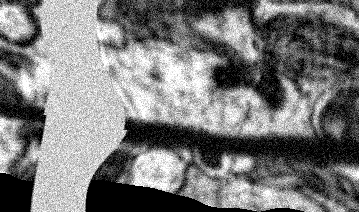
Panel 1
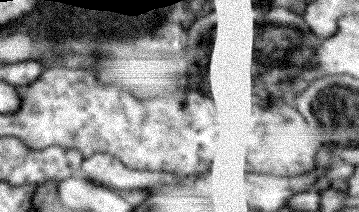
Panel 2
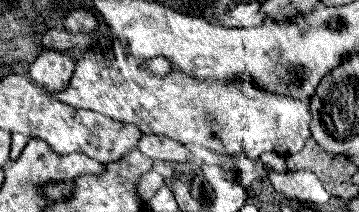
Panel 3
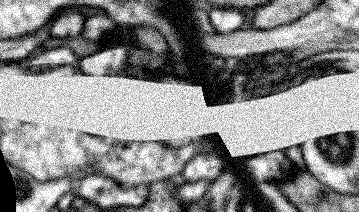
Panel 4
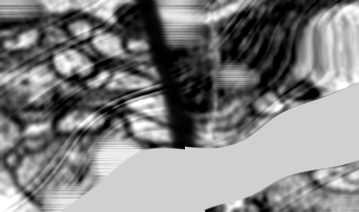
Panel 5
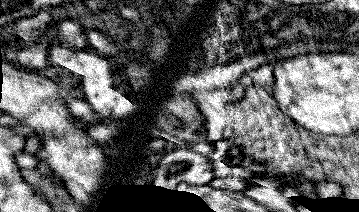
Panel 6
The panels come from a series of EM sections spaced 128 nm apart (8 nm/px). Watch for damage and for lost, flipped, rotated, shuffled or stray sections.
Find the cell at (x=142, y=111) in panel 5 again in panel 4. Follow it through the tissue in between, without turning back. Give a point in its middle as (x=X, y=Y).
(x=203, y=166)

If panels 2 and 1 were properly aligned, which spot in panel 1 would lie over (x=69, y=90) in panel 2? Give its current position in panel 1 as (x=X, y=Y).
(x=138, y=61)

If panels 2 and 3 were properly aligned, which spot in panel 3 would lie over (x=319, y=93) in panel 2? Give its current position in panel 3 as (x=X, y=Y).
(x=333, y=69)

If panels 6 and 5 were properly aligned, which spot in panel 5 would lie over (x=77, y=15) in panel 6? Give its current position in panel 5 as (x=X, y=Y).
(x=74, y=24)

